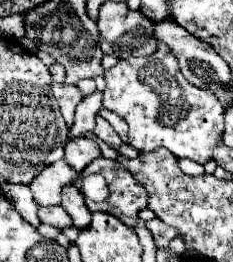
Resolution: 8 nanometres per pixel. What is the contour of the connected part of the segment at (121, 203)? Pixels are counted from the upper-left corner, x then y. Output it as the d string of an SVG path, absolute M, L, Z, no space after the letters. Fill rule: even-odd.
M97 157L75 179L75 185L81 187L81 181L93 173L99 173L105 177L109 187L109 197L101 203L87 199L85 205L89 207L89 211L111 213L119 217L127 227L133 227L139 219L139 211L149 203L149 193L145 193L145 187L141 185L141 181L137 181L117 159Z

